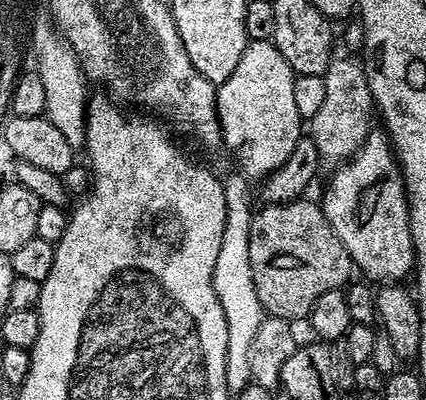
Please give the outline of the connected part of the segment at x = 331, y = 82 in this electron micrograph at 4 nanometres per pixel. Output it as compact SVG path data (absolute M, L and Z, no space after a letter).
M331 58L324 81L324 102L320 110L308 121L308 136L315 143L318 158L323 164L341 165L357 153L370 135L370 114L375 114L374 96L368 89L366 69L354 59Z

